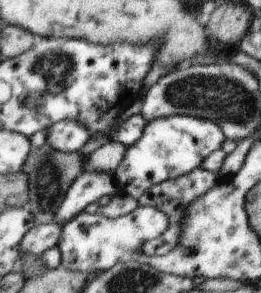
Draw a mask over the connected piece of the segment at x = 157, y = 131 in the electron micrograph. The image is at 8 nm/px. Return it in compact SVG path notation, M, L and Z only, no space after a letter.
M178 114L147 122L141 138L135 145L126 149L125 156L118 166L118 194L130 195L137 200L147 189L191 173L199 168L211 153L221 150L225 140L218 122L200 119L192 114Z

